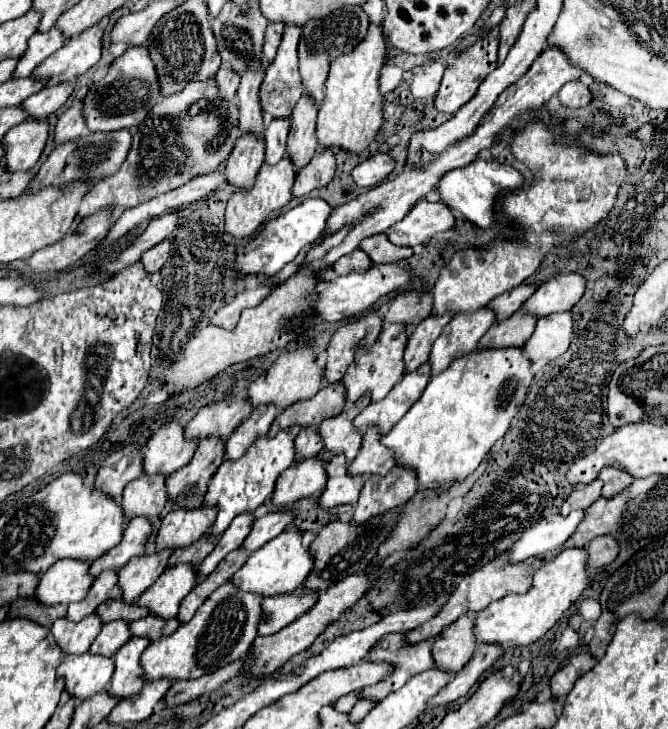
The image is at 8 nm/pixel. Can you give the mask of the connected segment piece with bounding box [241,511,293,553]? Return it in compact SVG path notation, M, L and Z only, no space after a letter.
M277 511L277 513L269 513L261 519L255 519L251 525L251 533L247 535L247 539L243 541L243 549L253 553L259 547L263 547L267 541L271 541L273 537L277 537L279 533L285 531L285 527L293 521L293 513L289 511Z

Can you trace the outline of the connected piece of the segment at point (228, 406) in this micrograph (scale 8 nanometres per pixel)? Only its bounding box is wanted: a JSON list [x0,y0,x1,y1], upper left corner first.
[185,399,253,441]

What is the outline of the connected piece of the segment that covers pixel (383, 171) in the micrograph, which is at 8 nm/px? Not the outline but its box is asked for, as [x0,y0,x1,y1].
[351,153,395,189]

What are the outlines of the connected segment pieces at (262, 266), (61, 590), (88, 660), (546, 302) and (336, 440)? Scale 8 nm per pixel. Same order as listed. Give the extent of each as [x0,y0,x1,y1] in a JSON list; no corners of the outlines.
[[237,199,333,275],[37,559,93,605],[57,653,113,703],[521,273,585,319],[319,401,361,461]]

